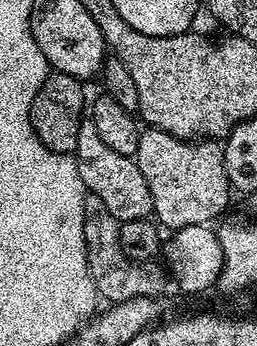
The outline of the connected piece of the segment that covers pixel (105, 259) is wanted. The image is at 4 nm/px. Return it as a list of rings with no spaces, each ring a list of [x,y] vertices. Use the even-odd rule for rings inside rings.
[[[86,194],[83,205],[83,237],[87,245],[87,269],[97,287],[97,294],[106,304],[112,305],[123,301],[135,301],[139,297],[148,299],[160,296],[167,283],[167,271],[160,262],[141,262],[132,260],[120,244],[121,223],[111,213],[99,197]]]

